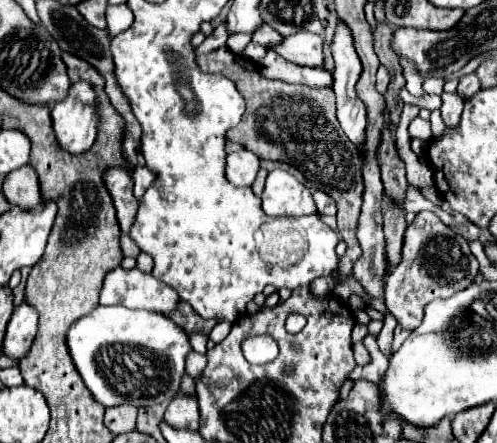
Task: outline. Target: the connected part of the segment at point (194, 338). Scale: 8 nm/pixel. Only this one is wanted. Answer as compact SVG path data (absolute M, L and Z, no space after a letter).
M192 332L190 334L190 346L200 352L200 354L206 354L206 342L208 342L208 336L204 332Z

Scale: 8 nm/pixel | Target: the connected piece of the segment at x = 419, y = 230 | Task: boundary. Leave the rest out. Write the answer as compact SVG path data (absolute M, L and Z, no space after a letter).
M418 212L404 232L402 260L386 280L384 300L396 322L406 330L416 329L422 322L424 306L436 298L448 298L472 284L478 274L478 260L470 252L468 242L452 232L434 212Z

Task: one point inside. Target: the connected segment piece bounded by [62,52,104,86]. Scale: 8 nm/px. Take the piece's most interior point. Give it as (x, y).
(78, 69)

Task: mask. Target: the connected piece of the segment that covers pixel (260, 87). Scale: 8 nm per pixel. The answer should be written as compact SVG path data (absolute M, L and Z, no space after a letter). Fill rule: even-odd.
M226 46L210 54L198 56L196 62L198 68L206 74L222 74L232 80L246 100L246 112L240 124L226 134L230 142L238 142L262 160L278 160L298 168L314 188L324 190L336 200L338 232L348 244L348 250L340 260L338 278L319 277L309 286L311 293L317 297L330 294L337 284L352 276L354 260L360 258L356 226L364 192L362 158L356 146L346 138L346 134L342 134L342 128L336 118L336 98L332 88L310 88L304 84L284 84L280 80L262 78L250 60L230 52ZM314 104L320 104L320 114L314 114Z

